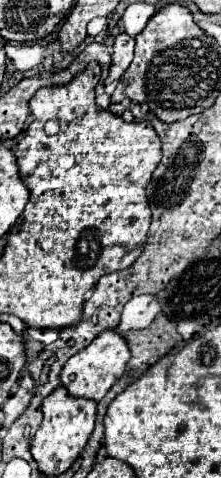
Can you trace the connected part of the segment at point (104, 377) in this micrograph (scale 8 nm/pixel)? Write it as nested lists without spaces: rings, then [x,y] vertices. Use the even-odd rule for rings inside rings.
[[[115,328],[103,330],[87,348],[83,348],[81,352],[77,352],[67,360],[67,364],[61,370],[61,386],[65,386],[73,396],[85,396],[99,402],[123,374],[129,360],[131,352],[125,336],[119,334]]]

